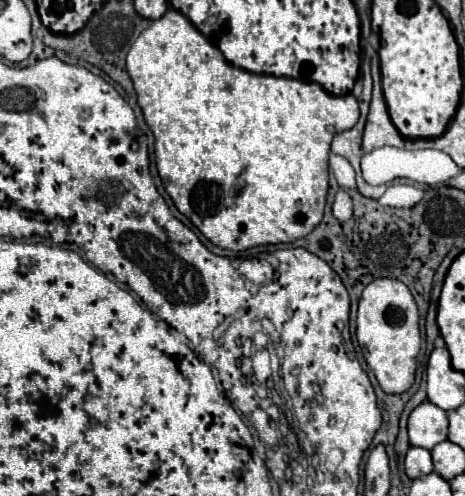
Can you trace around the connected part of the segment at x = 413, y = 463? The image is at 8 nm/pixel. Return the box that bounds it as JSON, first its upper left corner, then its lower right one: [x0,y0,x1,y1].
[404,447,434,479]

